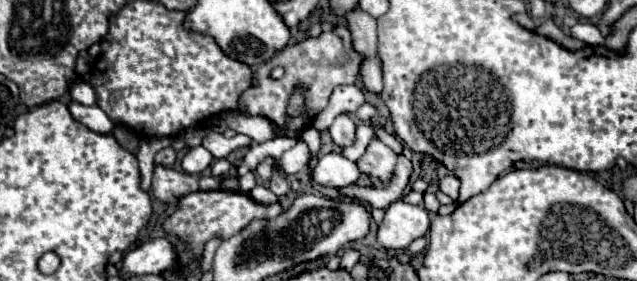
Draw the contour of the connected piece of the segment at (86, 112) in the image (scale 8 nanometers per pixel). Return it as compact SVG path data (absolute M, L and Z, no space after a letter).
M72 100L68 104L68 110L78 122L88 126L90 130L94 130L94 132L112 132L114 124L100 106L84 106L84 104L78 104L78 102Z

